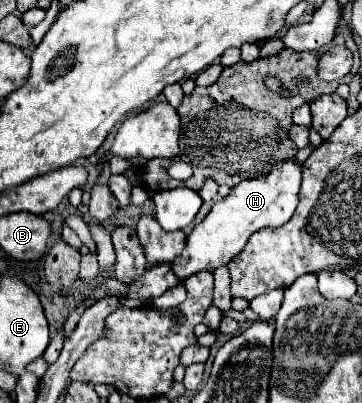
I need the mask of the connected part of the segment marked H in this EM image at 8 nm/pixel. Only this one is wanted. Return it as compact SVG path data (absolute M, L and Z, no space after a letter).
M295 159L279 161L267 175L241 181L231 189L227 197L217 201L213 209L207 213L207 217L195 225L191 235L185 241L185 249L175 261L171 261L173 273L187 281L191 275L209 271L213 273L217 267L229 265L231 259L235 259L243 247L247 245L249 237L259 229L277 229L283 225L297 207L297 193L301 185L301 171L303 163Z

